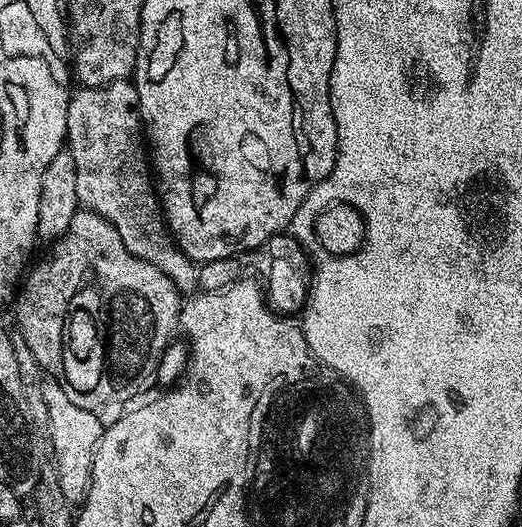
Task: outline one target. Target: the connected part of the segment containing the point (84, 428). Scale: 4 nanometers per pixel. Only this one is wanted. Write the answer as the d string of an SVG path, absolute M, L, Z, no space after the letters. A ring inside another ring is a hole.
M53 379L43 380L44 403L48 407L48 427L50 438L48 445L54 448L52 462L55 465L56 475L59 476L60 490L70 503L85 502L90 490L92 479L92 463L94 452L98 446L98 440L102 437L103 425L92 411L84 411L84 407L76 407L68 395L64 395L64 389L60 383Z

